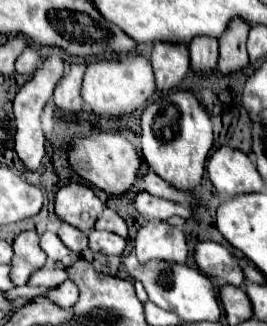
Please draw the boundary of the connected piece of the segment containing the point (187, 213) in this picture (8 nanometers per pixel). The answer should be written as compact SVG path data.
M141 191L133 197L133 207L147 221L165 221L173 215L179 215L179 217L185 217L185 219L191 217L191 209L187 205L149 195L145 191Z

